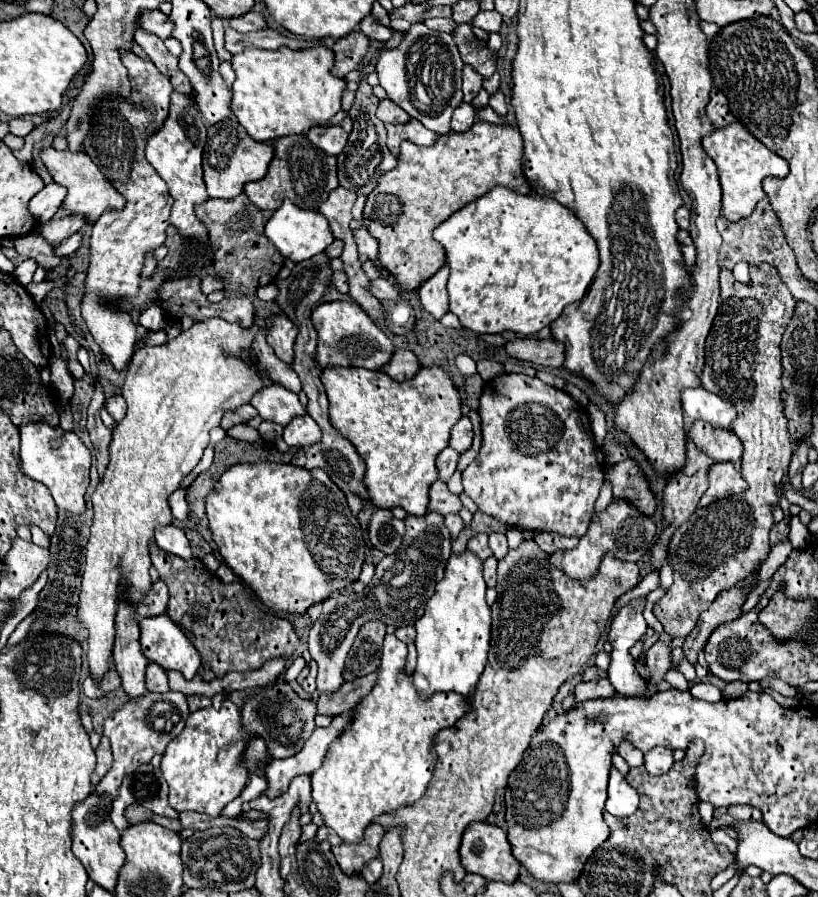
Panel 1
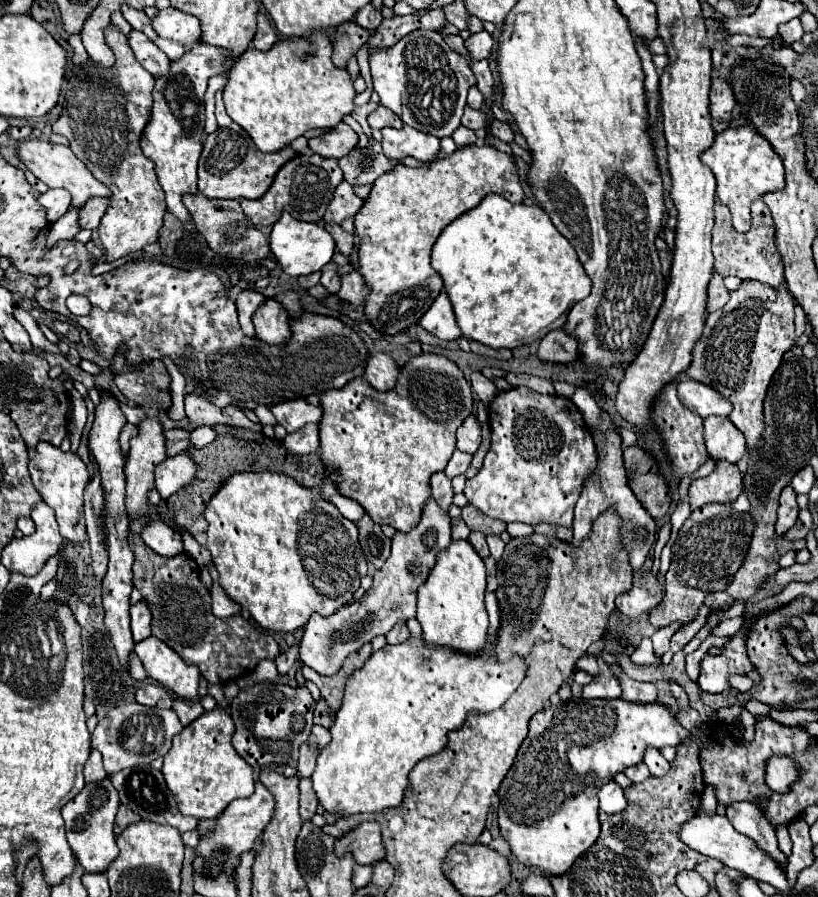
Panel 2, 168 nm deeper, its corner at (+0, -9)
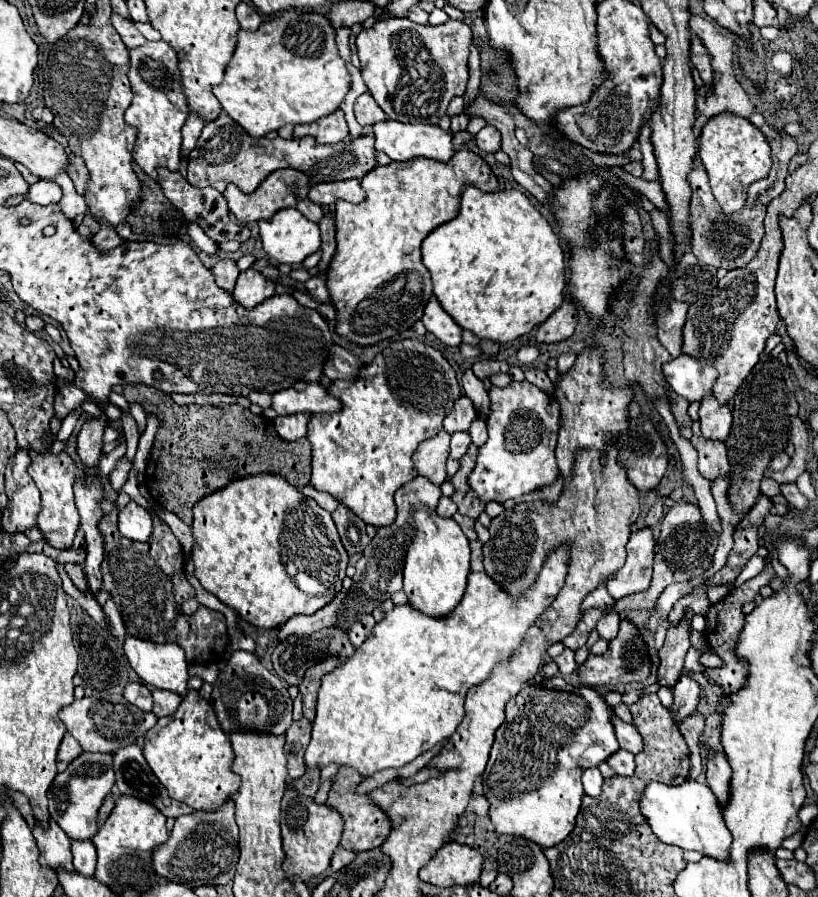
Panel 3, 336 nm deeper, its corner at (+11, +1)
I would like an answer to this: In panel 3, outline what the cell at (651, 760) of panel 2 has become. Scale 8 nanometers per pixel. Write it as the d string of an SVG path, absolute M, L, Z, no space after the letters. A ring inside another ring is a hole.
M614 719L614 729L616 729L616 737L618 737L618 743L622 749L626 749L634 755L642 753L642 747L644 747L642 735L636 731L634 725L624 723L622 719Z

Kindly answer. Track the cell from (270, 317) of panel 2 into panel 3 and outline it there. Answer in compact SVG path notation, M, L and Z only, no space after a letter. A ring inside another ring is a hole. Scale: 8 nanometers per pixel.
M248 269L240 273L238 285L232 295L244 309L254 309L274 295L274 283L264 279L258 271Z

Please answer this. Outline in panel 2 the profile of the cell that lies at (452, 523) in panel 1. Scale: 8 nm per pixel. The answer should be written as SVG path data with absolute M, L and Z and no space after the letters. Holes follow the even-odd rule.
M453 519L453 533L451 533L453 539L467 539L469 533L471 529L465 525L463 519Z

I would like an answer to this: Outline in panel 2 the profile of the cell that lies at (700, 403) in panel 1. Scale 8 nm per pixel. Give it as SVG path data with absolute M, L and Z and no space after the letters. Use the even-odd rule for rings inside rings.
M695 379L681 381L677 385L677 391L681 403L693 413L697 411L697 415L703 419L709 415L729 417L729 413L733 411L733 405L723 395L719 395L719 391L713 391L713 387L705 383L697 383Z

